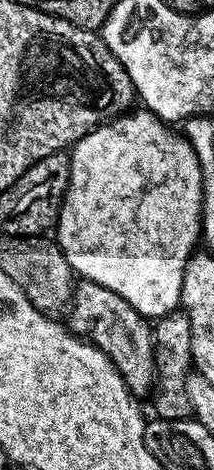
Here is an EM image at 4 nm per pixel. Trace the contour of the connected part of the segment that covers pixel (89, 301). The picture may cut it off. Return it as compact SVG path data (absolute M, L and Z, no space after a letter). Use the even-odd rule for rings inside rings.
M80 280L75 287L75 295L69 306L69 328L76 337L91 342L108 357L123 376L127 388L136 398L150 394L155 388L155 335L148 318L142 317L121 295L109 291L92 281Z

